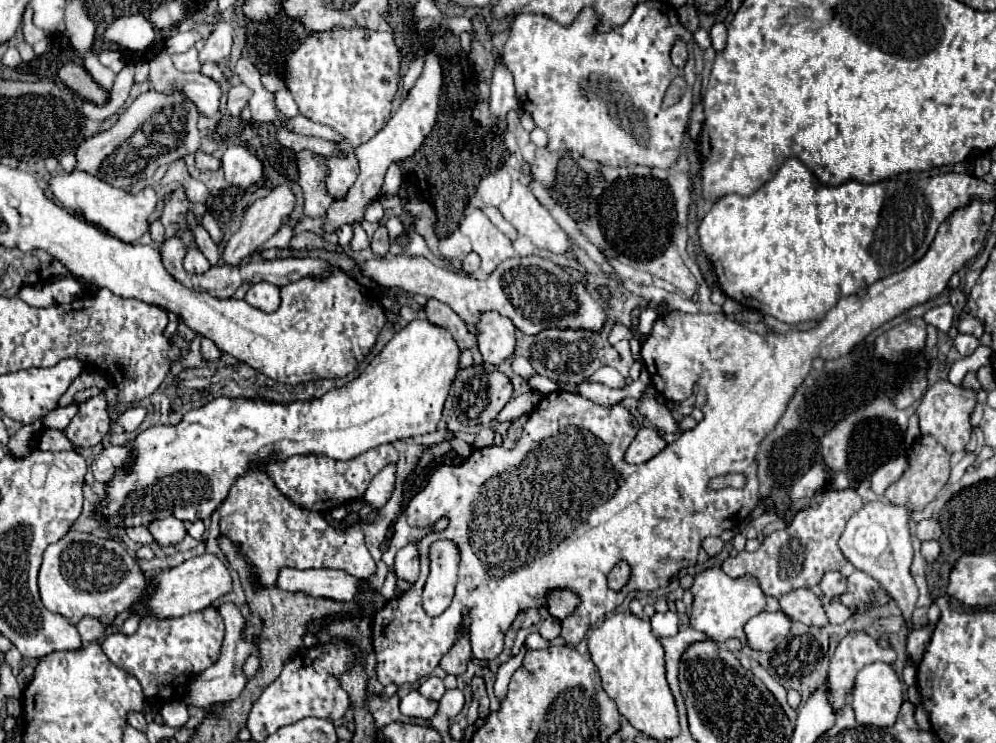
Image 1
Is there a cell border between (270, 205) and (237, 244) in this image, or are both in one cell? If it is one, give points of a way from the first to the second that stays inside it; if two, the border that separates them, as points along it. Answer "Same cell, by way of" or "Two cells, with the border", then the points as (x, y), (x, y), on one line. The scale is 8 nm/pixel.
Same cell, by way of (255, 229)

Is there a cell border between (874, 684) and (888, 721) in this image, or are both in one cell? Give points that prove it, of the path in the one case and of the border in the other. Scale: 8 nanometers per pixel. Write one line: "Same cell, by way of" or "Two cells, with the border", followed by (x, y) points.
Same cell, by way of (884, 717)

